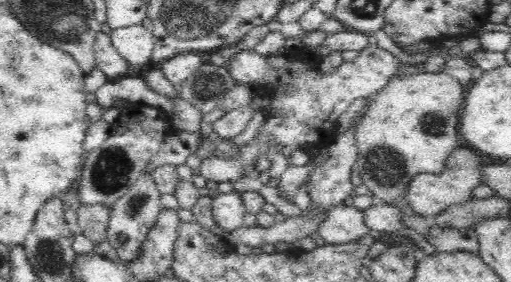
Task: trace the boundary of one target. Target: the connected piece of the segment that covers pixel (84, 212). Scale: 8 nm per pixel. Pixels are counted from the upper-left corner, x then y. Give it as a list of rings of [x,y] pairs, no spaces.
[[[81,204],[76,210],[78,224],[82,228],[82,234],[85,237],[95,244],[107,240],[108,221],[110,220],[112,208],[101,204]]]

